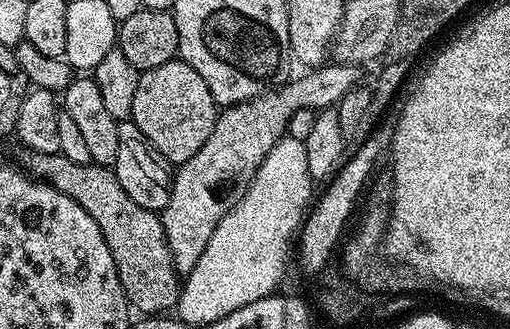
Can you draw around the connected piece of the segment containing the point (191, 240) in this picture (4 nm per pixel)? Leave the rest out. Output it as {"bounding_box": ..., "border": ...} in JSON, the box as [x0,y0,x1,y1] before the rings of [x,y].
{"bounding_box":[159,61,358,277],"border":[[[329,61],[320,67],[306,70],[301,73],[305,75],[299,76],[298,79],[291,80],[290,78],[266,91],[264,95],[256,95],[254,99],[236,103],[234,107],[226,107],[218,114],[215,129],[211,129],[211,137],[207,137],[207,145],[203,145],[203,149],[199,149],[199,153],[195,153],[191,161],[180,164],[176,168],[169,184],[169,200],[159,212],[178,276],[184,277],[191,269],[195,269],[195,261],[199,261],[199,257],[203,255],[203,249],[207,247],[207,241],[211,239],[215,225],[223,221],[223,217],[237,202],[239,192],[248,189],[250,181],[255,177],[267,153],[271,153],[274,145],[288,132],[291,113],[303,108],[332,108],[341,100],[343,93],[358,86],[357,71],[358,68],[354,64]]]}

